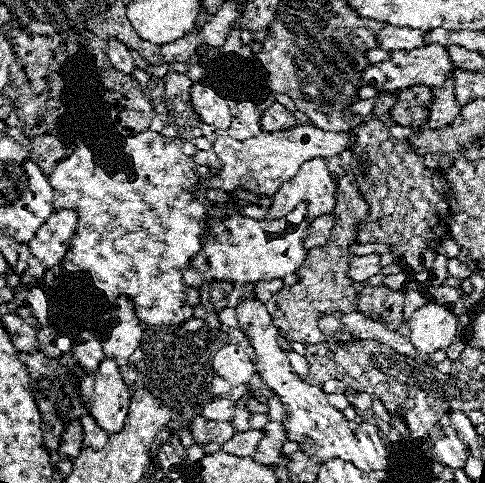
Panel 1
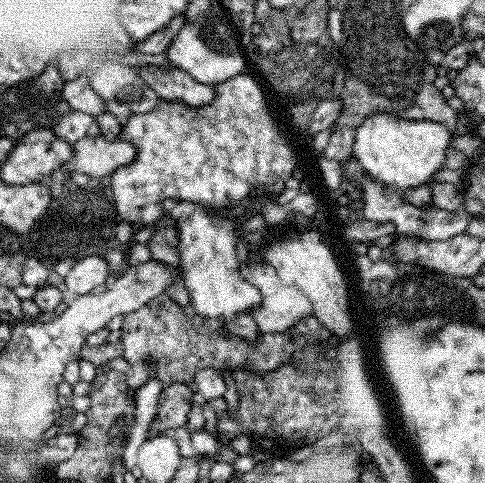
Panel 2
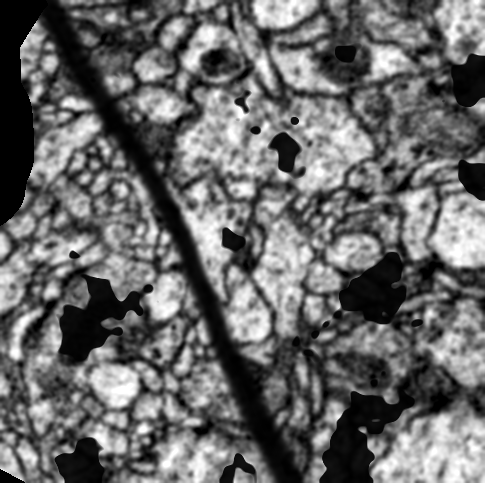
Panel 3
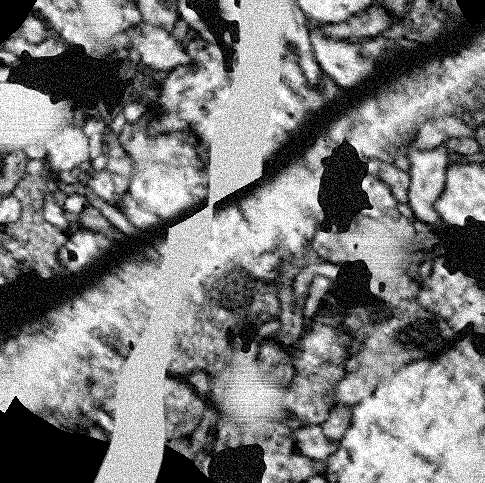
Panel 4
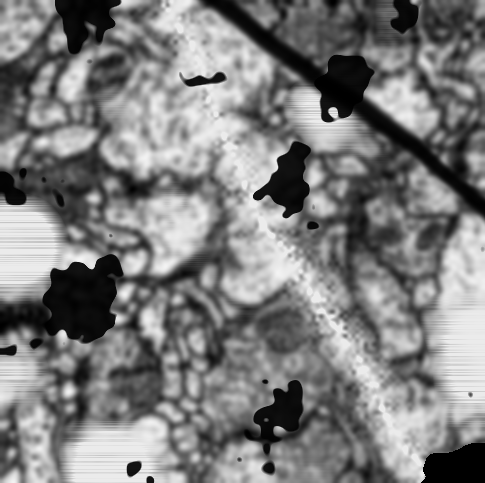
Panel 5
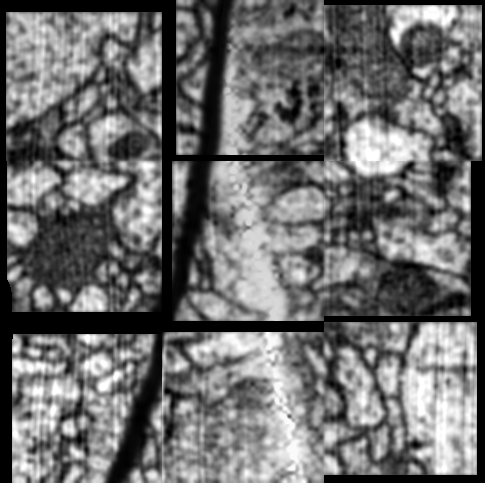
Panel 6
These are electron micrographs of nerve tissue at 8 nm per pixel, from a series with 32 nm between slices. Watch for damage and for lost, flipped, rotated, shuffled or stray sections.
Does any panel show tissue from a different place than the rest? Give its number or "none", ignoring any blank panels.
none

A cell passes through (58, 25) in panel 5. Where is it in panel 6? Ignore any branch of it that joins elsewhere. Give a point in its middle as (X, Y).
(77, 107)

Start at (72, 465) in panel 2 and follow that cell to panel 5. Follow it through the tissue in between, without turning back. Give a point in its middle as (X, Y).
(121, 385)

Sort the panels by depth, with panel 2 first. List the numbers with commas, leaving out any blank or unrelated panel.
2, 1, 6, 3, 4, 5

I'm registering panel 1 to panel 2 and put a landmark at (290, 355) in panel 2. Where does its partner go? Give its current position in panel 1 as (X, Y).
(362, 189)

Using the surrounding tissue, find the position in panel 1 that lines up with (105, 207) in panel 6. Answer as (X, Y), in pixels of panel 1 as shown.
(144, 326)

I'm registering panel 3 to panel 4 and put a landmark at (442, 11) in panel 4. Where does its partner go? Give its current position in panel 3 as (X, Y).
(393, 4)

